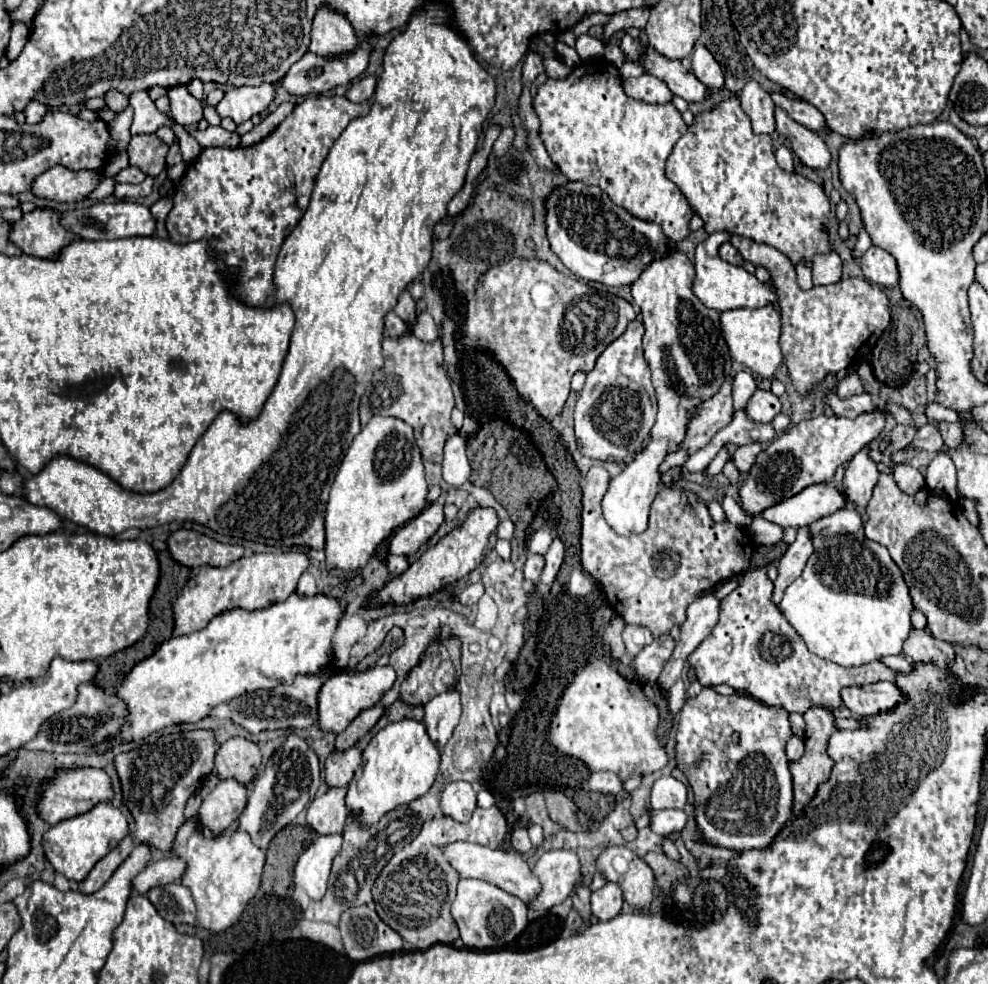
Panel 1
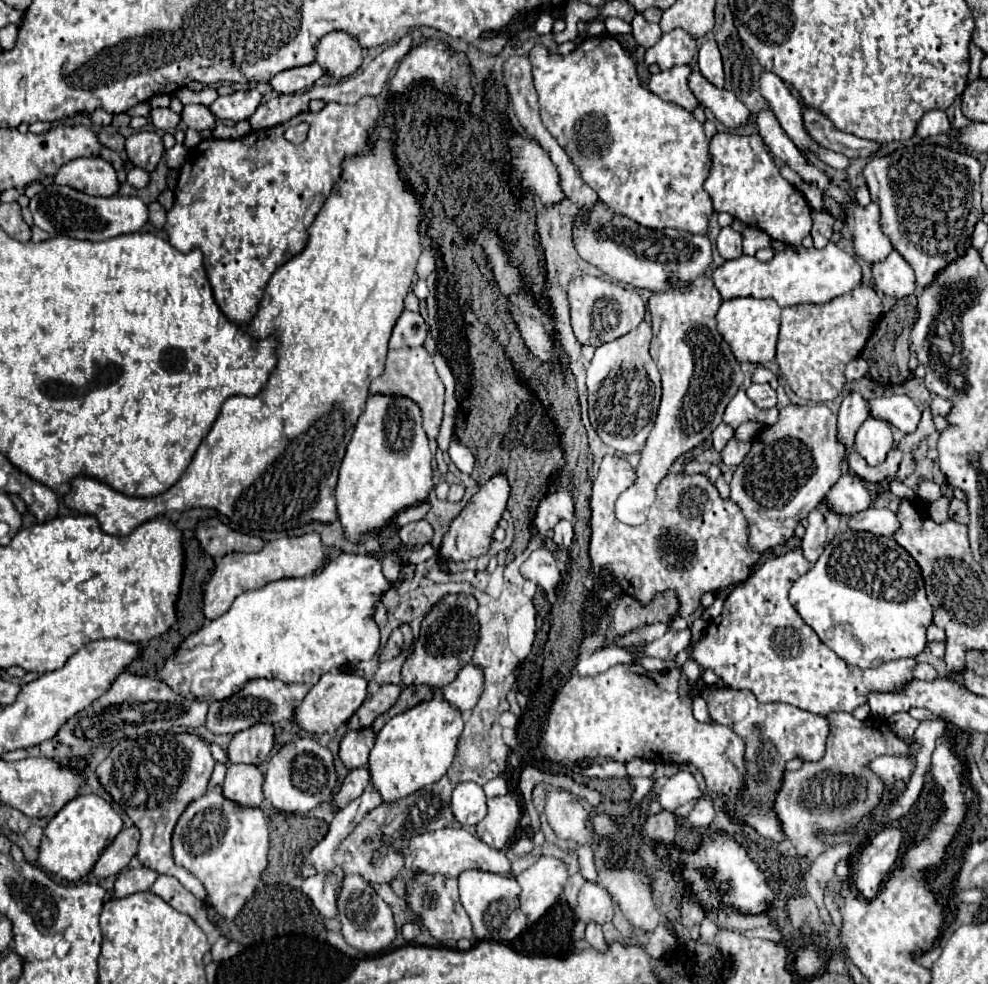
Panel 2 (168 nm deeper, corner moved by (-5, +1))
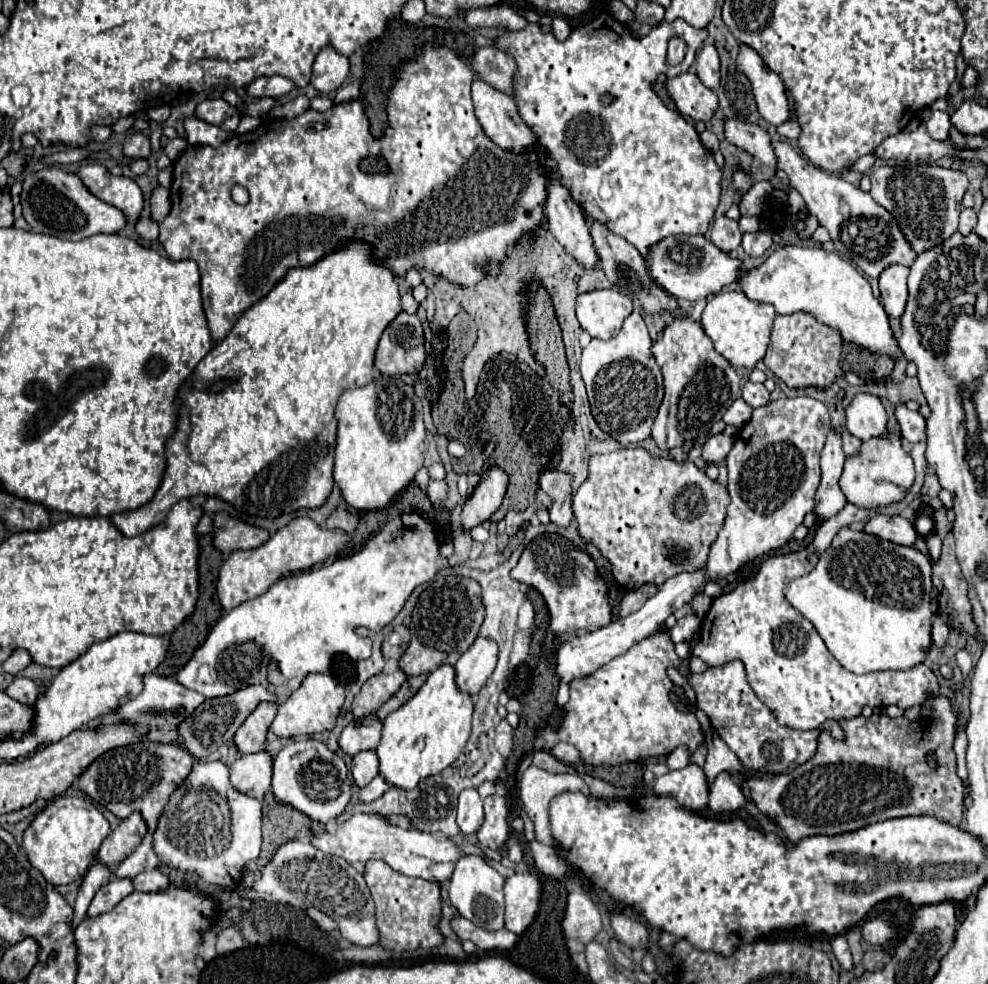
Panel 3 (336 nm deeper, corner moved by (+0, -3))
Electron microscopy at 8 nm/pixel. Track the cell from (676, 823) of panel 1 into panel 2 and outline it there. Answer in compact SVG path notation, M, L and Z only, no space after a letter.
M701 798L699 802L697 802L697 806L689 812L689 816L687 816L687 820L683 822L683 828L687 828L687 830L691 830L691 828L709 828L709 824L713 822L713 818L715 818L715 806L713 806L713 802L711 802L711 798Z

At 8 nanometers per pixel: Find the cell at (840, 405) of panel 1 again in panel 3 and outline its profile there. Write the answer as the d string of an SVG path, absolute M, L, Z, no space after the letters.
M896 404L894 416L898 420L898 426L902 430L902 436L908 442L914 444L914 442L920 442L920 440L926 438L926 420L922 418L920 412L912 412L904 404Z

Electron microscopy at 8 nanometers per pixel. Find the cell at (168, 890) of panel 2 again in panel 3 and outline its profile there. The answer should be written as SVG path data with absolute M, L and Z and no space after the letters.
M150 870L142 872L132 878L134 888L140 892L164 892L170 886L170 880L160 872L160 870Z

